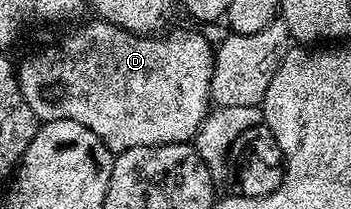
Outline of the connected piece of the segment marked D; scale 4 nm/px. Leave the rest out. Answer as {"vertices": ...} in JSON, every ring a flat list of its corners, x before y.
{"vertices":[[91,18,88,24,76,23,74,26,76,28,71,28,63,37,60,38,56,44,47,44,44,48,39,48,36,52,31,52,23,61,18,61,17,64,17,75,19,78,19,89,21,94,25,98,25,102,29,102,29,110,33,110,33,114,41,122,46,122,49,120,68,120,69,122,81,122,81,126,87,127,89,130,93,130,93,134,97,134,97,138,101,138,101,142,105,142,105,146,113,154,118,154,124,152,125,150,133,150,134,148,140,148,141,146,157,146,158,144,186,144,190,141,196,134,197,130,201,126,201,122,207,116,209,111,209,105,211,104,211,79,213,78,213,66,215,65,215,48,213,44,210,44,205,37,199,32,171,32,168,31,166,34,140,34,138,32,127,32,124,28,118,28,117,25,111,24,107,20,100,20,98,18]]}

